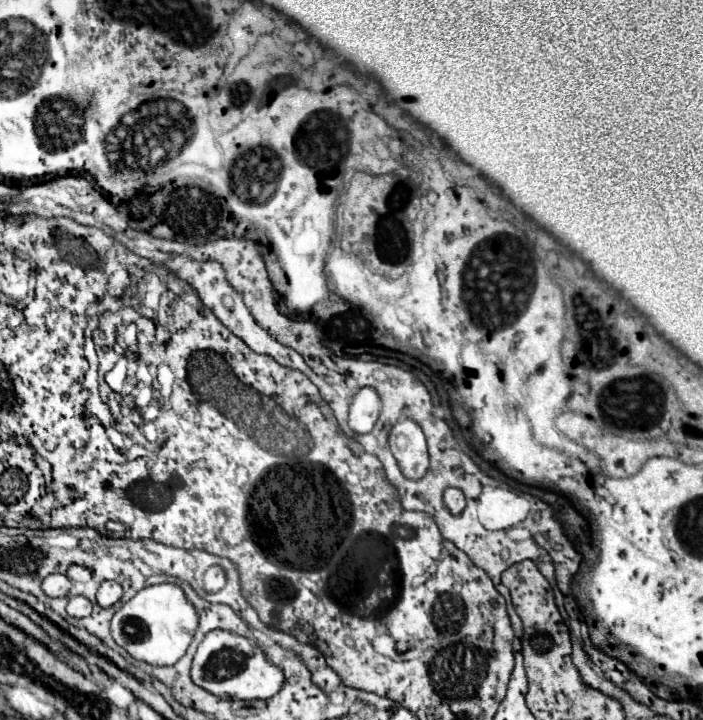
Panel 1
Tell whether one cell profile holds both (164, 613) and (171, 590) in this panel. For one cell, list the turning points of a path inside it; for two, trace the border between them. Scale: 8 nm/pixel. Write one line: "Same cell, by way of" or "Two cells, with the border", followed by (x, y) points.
Same cell, by way of (165, 601)

